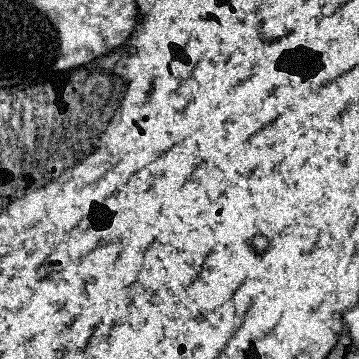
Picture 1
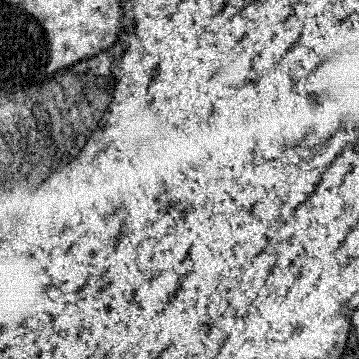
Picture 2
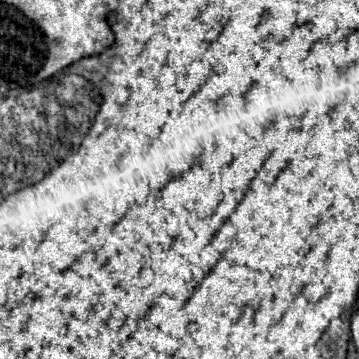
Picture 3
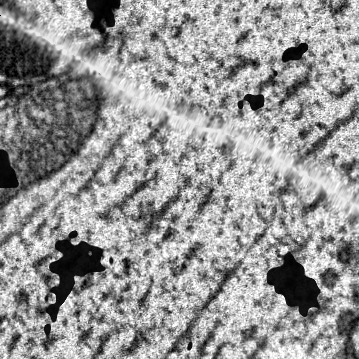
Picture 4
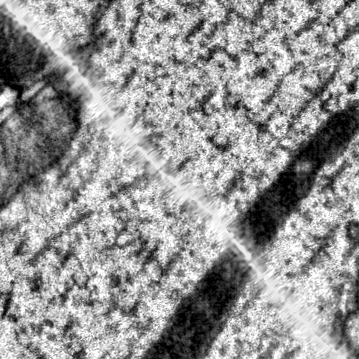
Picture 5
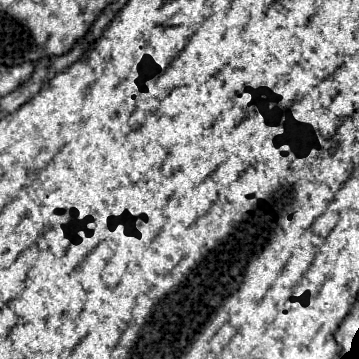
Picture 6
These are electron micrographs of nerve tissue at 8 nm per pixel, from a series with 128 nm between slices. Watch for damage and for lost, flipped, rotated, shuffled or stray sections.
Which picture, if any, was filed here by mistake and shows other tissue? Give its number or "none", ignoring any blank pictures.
none

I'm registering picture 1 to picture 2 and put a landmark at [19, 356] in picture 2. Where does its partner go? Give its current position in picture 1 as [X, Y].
[11, 358]

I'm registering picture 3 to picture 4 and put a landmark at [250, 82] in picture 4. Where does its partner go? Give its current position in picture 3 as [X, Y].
[250, 88]

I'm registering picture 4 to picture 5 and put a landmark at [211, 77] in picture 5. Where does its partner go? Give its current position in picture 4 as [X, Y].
[212, 79]

